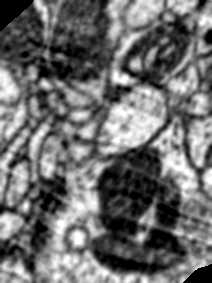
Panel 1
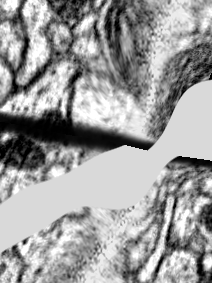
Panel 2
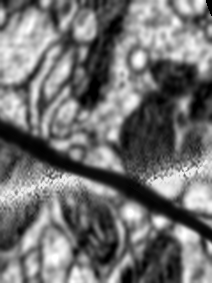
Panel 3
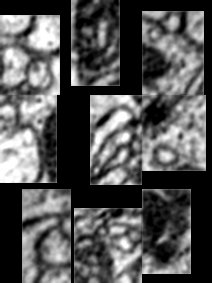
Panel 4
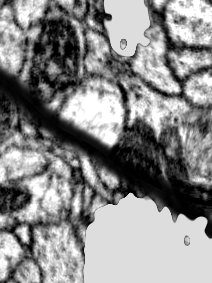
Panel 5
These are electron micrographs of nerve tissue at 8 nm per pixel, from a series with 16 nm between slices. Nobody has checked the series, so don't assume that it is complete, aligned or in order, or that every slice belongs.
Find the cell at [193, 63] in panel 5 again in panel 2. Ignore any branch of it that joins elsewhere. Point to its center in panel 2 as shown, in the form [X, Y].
[8, 37]

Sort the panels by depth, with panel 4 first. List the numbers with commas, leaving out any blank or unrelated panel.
4, 2, 3, 1, 5

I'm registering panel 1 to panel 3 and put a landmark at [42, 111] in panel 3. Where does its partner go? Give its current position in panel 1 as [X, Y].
[28, 146]

